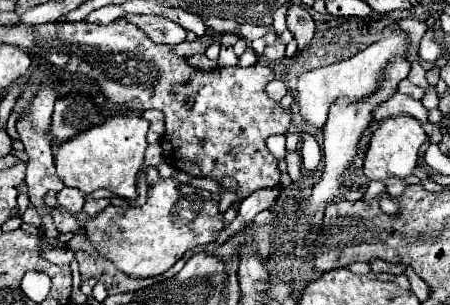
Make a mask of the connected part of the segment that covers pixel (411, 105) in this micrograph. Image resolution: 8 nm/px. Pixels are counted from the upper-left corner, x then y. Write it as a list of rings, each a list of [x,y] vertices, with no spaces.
[[[394,93],[388,101],[380,103],[374,111],[372,111],[372,119],[376,123],[388,119],[388,117],[394,117],[394,115],[412,115],[416,117],[418,121],[426,121],[428,119],[428,111],[424,109],[424,105],[408,95],[402,95],[402,93]]]

